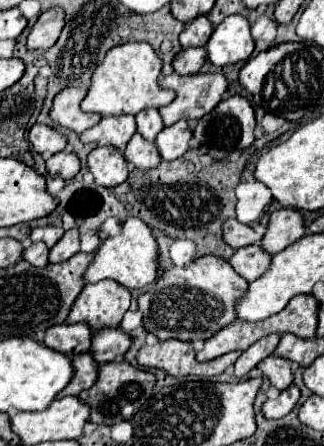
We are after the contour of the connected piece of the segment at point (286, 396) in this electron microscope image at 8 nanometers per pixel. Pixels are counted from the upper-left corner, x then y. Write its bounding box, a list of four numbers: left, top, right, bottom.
[262,384,300,420]

